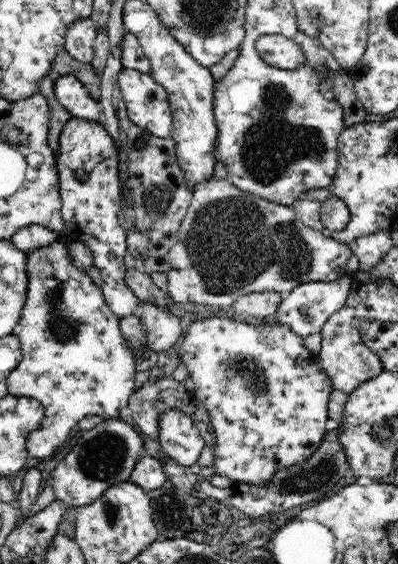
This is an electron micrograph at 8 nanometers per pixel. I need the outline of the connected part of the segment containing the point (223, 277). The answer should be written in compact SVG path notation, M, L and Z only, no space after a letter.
M207 179L195 185L191 205L181 220L177 243L169 250L168 294L174 303L196 303L227 307L242 295L275 291L286 295L297 285L320 281L329 283L345 274L351 255L348 244L305 226L291 206L267 201L238 189L226 179Z

